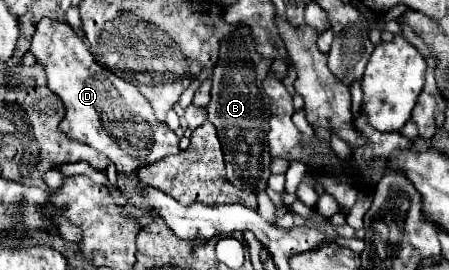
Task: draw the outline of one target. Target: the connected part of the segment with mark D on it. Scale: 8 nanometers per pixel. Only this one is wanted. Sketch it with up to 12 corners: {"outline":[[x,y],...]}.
{"outline":[[67,23],[31,53],[63,101],[61,131],[133,173],[179,153],[137,85]]}

